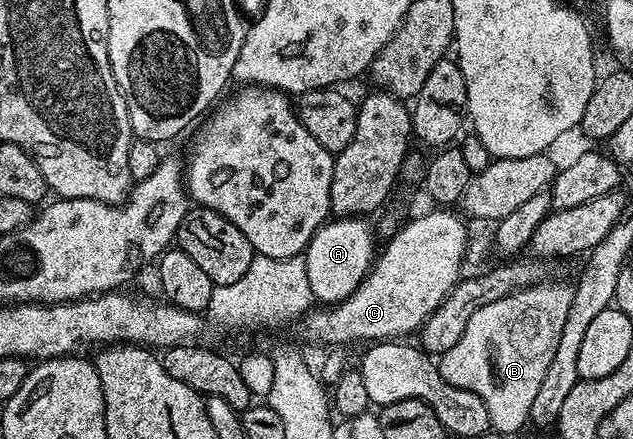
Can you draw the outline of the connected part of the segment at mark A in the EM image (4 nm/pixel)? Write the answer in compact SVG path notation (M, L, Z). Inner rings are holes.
M339 217L317 231L303 252L313 298L323 305L342 303L365 279L375 258L375 237L366 218Z

